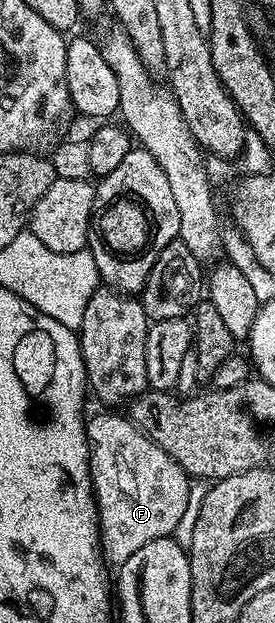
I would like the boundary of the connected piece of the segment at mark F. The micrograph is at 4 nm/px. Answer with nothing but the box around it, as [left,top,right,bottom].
[86,413,192,565]

